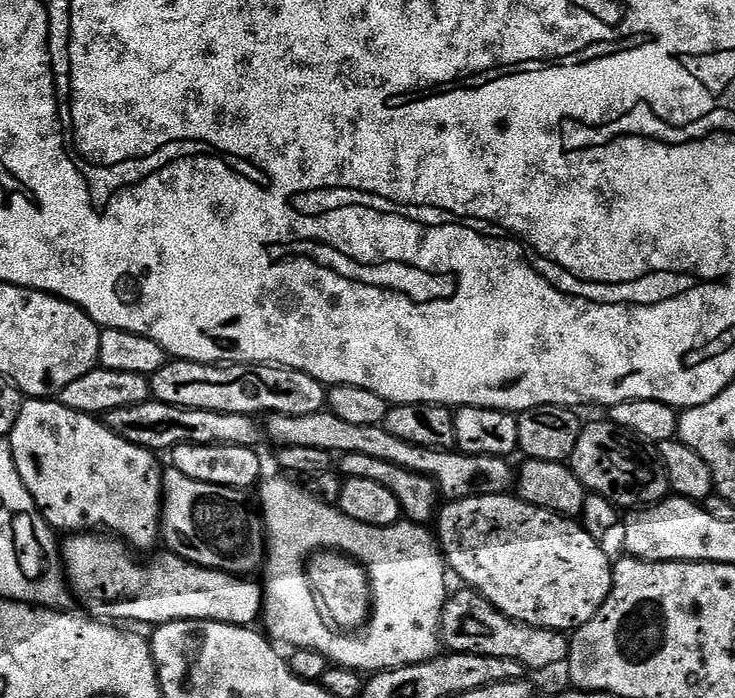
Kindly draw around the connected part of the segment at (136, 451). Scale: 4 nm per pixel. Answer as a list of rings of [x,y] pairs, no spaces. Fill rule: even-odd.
[[[28,398],[21,403],[18,422],[14,422],[12,434],[10,437],[12,453],[14,454],[14,466],[26,486],[26,490],[34,498],[36,505],[40,507],[40,513],[44,515],[44,521],[48,523],[49,528],[59,530],[64,534],[88,534],[93,530],[99,530],[104,534],[111,534],[124,541],[129,548],[137,553],[151,553],[157,543],[162,540],[162,513],[164,510],[164,474],[162,464],[156,461],[157,453],[151,448],[143,448],[134,442],[126,442],[126,438],[118,438],[114,430],[110,430],[103,419],[87,416],[81,412],[70,410],[62,406],[59,399],[56,398]]]

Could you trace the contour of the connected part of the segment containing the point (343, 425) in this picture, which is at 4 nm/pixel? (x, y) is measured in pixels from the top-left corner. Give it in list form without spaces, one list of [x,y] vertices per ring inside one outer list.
[[[327,410],[301,416],[274,412],[267,420],[267,439],[269,436],[276,446],[315,446],[317,450],[326,450],[340,456],[366,454],[370,458],[382,458],[382,462],[402,466],[402,470],[430,478],[436,483],[437,489],[452,502],[471,496],[502,496],[511,493],[516,482],[516,472],[508,465],[509,461],[505,457],[471,456],[459,450],[414,446],[414,442],[402,442],[402,438],[394,438],[394,434],[390,434],[381,425],[354,426]]]

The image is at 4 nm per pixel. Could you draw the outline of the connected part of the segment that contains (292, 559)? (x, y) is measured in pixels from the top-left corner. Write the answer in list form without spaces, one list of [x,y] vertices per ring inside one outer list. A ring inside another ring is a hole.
[[[276,474],[273,480],[267,480],[265,479],[258,488],[258,504],[262,509],[266,529],[266,563],[262,569],[263,631],[273,641],[281,645],[289,644],[289,649],[316,650],[333,665],[363,670],[368,674],[385,672],[387,668],[425,664],[426,661],[434,660],[441,655],[440,619],[444,613],[444,604],[450,595],[450,587],[448,588],[449,577],[446,575],[445,559],[440,550],[439,539],[422,524],[401,522],[390,526],[370,526],[366,522],[358,522],[347,516],[338,506],[325,504],[307,487],[299,488],[295,479]],[[315,548],[329,548],[332,552],[318,553],[308,564],[307,576],[304,573],[304,559]],[[315,595],[320,599],[325,614],[340,628],[362,627],[368,620],[368,611],[371,608],[372,617],[361,632],[356,632],[353,636],[339,636],[338,633],[331,632],[327,622],[320,617]]]

